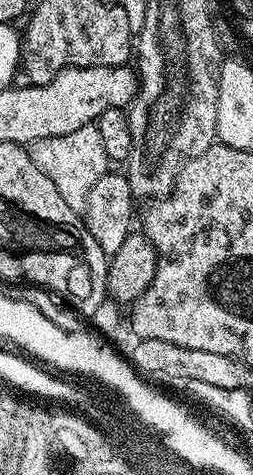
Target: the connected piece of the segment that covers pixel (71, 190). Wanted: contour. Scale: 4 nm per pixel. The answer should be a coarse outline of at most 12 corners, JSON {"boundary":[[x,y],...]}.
{"boundary":[[96,123],[29,153],[66,207],[88,207],[111,164]]}

